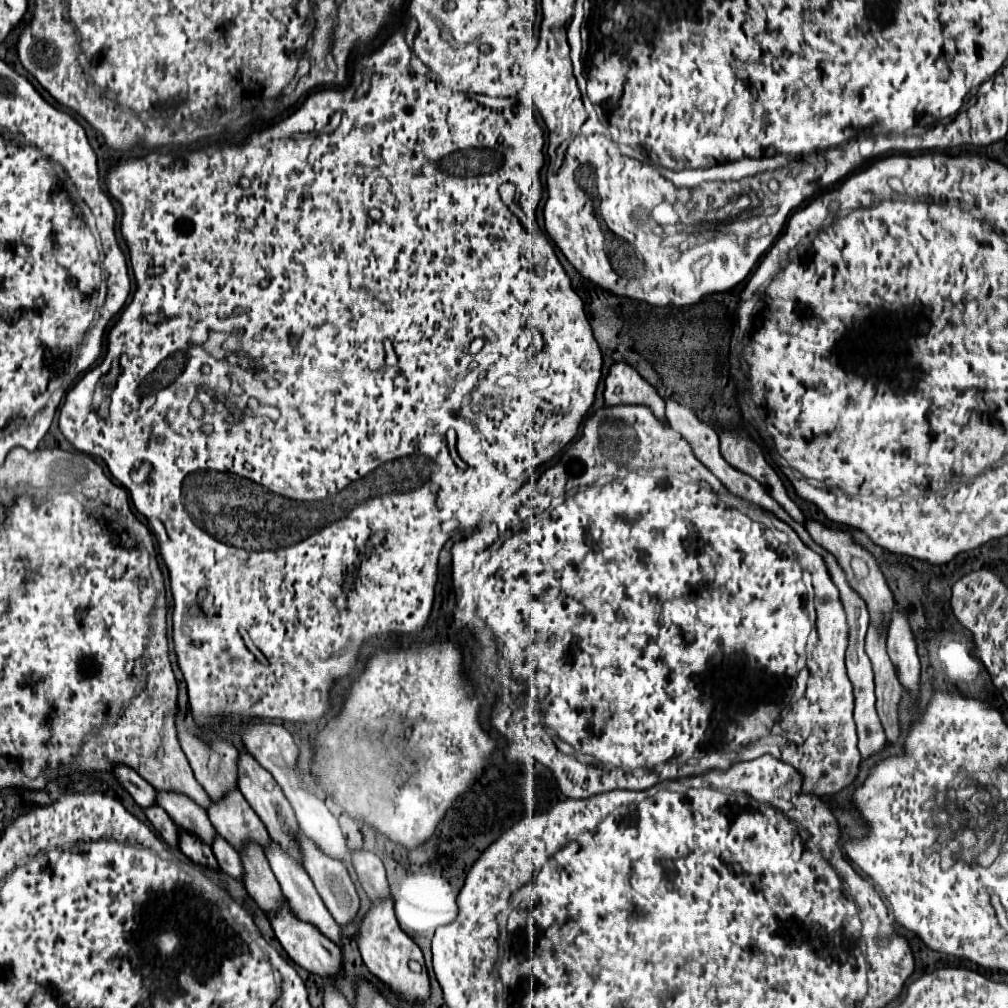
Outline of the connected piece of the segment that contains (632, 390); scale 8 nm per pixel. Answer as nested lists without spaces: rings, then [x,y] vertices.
[[[614,363],[604,381],[604,399],[608,405],[624,405],[624,403],[640,403],[648,405],[660,419],[664,417],[664,399],[642,379],[634,373],[634,367],[628,363]]]

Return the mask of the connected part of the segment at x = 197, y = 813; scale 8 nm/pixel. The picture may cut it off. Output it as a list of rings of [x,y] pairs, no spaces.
[[[158,791],[158,805],[170,815],[170,819],[184,831],[198,835],[204,843],[212,843],[214,827],[202,807],[198,807],[188,795],[178,791]]]

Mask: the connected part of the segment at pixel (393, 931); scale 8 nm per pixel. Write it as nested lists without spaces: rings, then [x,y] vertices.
[[[380,899],[370,905],[368,913],[364,919],[358,923],[358,935],[356,943],[360,949],[360,955],[370,969],[372,975],[376,975],[380,981],[390,985],[394,993],[398,993],[402,999],[412,999],[412,1001],[422,1001],[430,993],[430,983],[428,983],[428,971],[424,967],[424,957],[420,947],[400,929],[396,917],[394,917],[394,907],[390,899]]]

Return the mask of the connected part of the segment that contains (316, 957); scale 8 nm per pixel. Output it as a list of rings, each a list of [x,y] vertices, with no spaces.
[[[286,899],[280,903],[278,909],[274,909],[274,911],[268,915],[268,921],[270,921],[270,925],[272,925],[274,933],[276,933],[276,939],[280,941],[280,945],[284,947],[284,951],[288,953],[288,957],[290,957],[296,965],[304,967],[304,969],[310,971],[310,973],[322,975],[322,977],[330,977],[330,975],[340,973],[340,969],[342,969],[342,955],[340,955],[338,945],[332,943],[330,939],[326,939],[326,935],[322,935],[322,933],[318,931],[318,927],[314,927],[312,923],[306,923],[306,921],[298,919],[298,917],[294,915],[294,911],[290,909],[290,905],[288,905]]]

